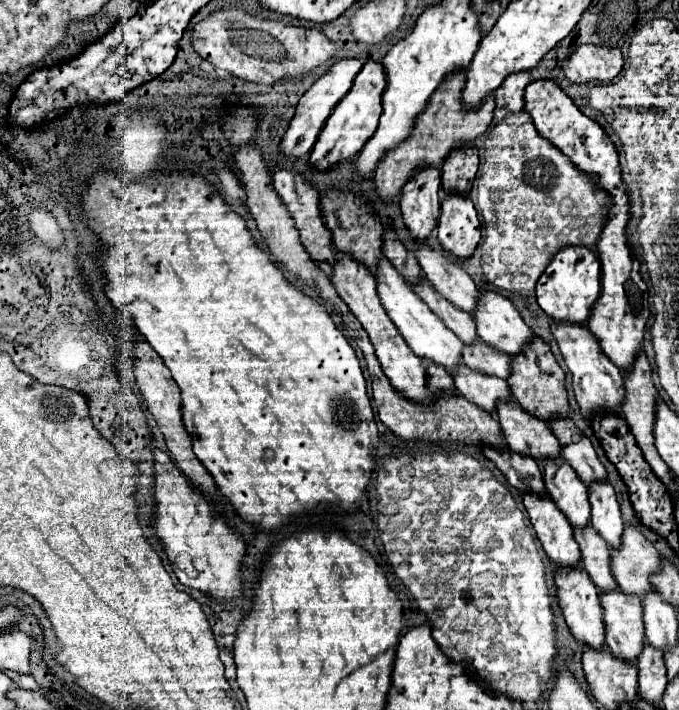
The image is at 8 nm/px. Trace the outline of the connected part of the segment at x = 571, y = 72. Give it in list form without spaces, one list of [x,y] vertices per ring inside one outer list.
[[[580,45],[562,65],[564,75],[572,83],[586,83],[592,79],[612,81],[622,71],[624,59],[618,47]]]

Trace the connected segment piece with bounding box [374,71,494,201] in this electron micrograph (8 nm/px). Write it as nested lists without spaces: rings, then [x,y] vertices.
[[[454,71],[452,75],[448,75],[436,89],[436,95],[432,95],[432,99],[428,99],[428,107],[416,117],[412,135],[408,139],[404,139],[404,143],[390,149],[380,159],[380,163],[374,171],[374,181],[376,181],[376,191],[384,201],[390,201],[392,197],[400,195],[400,189],[404,187],[404,183],[412,177],[412,173],[418,167],[428,167],[428,165],[440,167],[444,163],[444,159],[458,145],[472,143],[492,123],[494,95],[484,97],[484,103],[478,109],[466,109],[462,103],[464,79],[466,79],[466,71]]]

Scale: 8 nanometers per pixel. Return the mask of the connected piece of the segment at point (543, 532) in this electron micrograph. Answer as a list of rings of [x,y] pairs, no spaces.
[[[526,493],[524,507],[536,529],[546,555],[556,565],[580,565],[580,549],[572,535],[572,525],[548,495]]]

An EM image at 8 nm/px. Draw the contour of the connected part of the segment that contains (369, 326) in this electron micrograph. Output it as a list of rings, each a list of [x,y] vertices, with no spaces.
[[[336,251],[336,261],[332,263],[332,273],[330,279],[338,291],[338,295],[342,297],[342,301],[350,307],[350,311],[356,315],[356,319],[362,323],[362,327],[366,329],[376,357],[382,365],[382,371],[386,373],[386,377],[390,379],[392,387],[396,391],[400,391],[404,397],[418,401],[418,403],[432,403],[436,399],[438,393],[446,391],[446,393],[454,393],[454,381],[448,375],[448,371],[444,371],[442,365],[432,365],[414,355],[412,349],[408,347],[408,343],[404,341],[404,337],[400,335],[400,331],[396,329],[396,325],[390,321],[390,317],[384,313],[384,307],[376,295],[376,277],[356,259],[352,259],[352,255],[344,255],[340,251]]]

